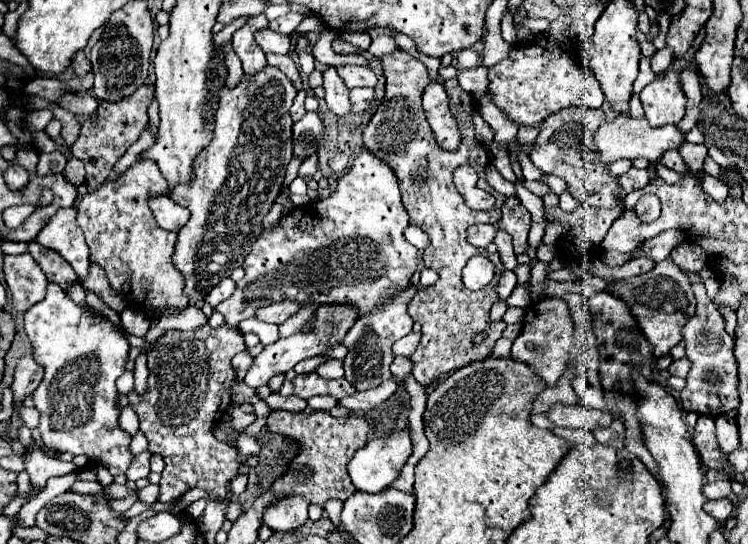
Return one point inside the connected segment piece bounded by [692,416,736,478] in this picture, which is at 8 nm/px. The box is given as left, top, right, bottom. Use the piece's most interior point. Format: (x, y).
(705, 434)

